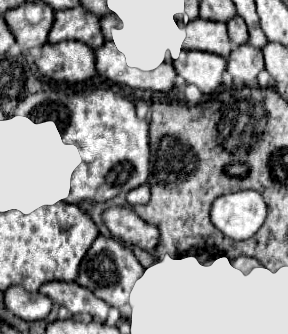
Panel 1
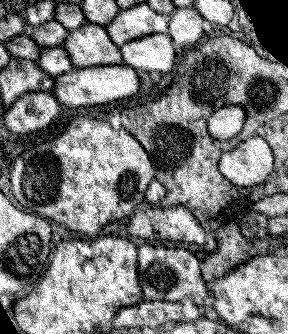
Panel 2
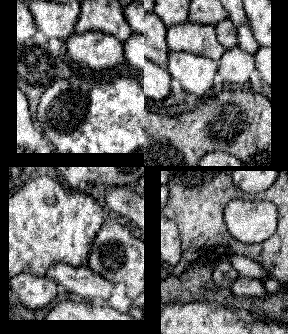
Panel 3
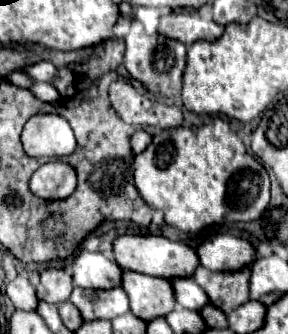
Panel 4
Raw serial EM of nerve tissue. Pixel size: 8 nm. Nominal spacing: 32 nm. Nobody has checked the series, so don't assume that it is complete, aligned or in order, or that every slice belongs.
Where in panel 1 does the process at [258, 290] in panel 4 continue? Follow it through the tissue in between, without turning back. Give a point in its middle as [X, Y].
[32, 24]

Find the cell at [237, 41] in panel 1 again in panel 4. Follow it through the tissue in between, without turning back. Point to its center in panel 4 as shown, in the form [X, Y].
[69, 315]

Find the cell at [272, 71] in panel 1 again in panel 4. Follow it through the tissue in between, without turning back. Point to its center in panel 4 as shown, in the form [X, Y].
[23, 294]

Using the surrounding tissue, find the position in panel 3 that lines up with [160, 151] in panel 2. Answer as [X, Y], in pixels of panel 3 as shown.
[148, 160]

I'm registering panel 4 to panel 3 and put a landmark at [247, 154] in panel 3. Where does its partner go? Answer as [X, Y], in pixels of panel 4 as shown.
[28, 203]

